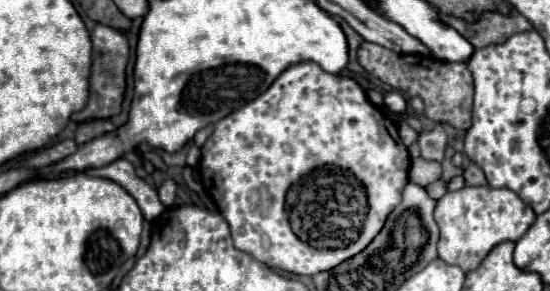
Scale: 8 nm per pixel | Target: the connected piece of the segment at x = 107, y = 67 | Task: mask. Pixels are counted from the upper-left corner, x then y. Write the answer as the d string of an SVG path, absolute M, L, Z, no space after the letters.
M97 24L95 30L91 32L91 42L93 42L93 52L91 52L91 80L89 80L89 102L85 110L77 112L71 116L73 122L85 122L91 118L111 118L121 112L121 104L125 98L125 86L127 86L127 60L129 60L129 42L127 38L105 26Z

